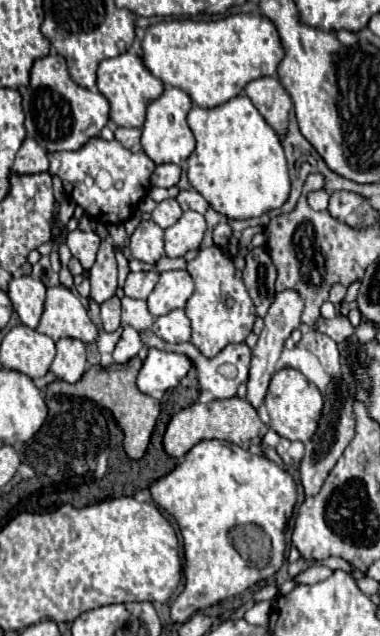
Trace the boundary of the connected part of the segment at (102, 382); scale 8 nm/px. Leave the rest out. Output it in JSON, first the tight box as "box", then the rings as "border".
{"box":[50,357,160,459],"border":[[[132,357],[126,365],[122,365],[122,369],[94,365],[94,369],[88,369],[78,383],[66,383],[66,381],[56,379],[50,385],[50,393],[52,395],[62,393],[62,395],[70,395],[70,397],[86,397],[86,399],[92,399],[98,405],[110,409],[114,419],[118,421],[120,429],[124,431],[124,451],[128,453],[130,459],[140,459],[150,443],[150,435],[152,435],[156,419],[160,415],[160,403],[136,387],[136,375],[138,375],[140,367],[142,367],[140,357]]]}

